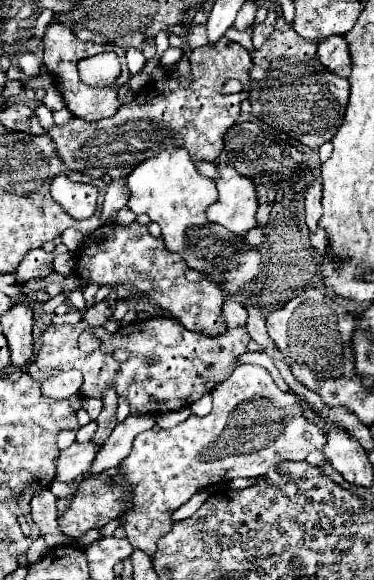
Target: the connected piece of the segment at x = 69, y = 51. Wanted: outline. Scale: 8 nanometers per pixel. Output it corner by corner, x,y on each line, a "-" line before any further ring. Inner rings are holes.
52,21
46,27
44,33
44,65
46,69
52,73
54,77
54,85
60,91
60,95
64,97
66,107
72,111
72,115
86,119
86,121
98,121
104,117
112,117
118,111
118,87
110,87
110,89
92,89
88,85
84,85
78,79
78,71
76,65
80,59
92,57
96,53
104,53
104,51
112,51
116,45
94,45
94,43
84,43
80,39
76,39
76,35
60,21

